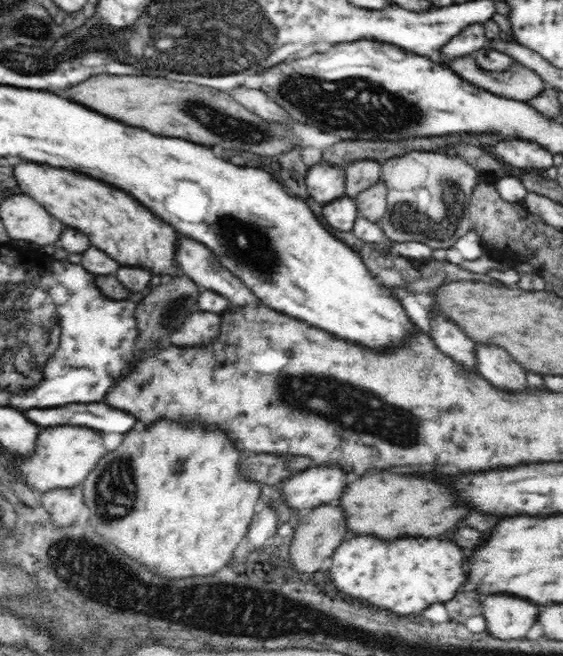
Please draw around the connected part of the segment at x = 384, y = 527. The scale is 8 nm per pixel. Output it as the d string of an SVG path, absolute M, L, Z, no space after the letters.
M378 472L360 478L346 486L340 506L346 516L346 526L358 536L376 536L382 540L404 536L436 536L458 528L460 518L470 514L440 482L414 478L406 474Z

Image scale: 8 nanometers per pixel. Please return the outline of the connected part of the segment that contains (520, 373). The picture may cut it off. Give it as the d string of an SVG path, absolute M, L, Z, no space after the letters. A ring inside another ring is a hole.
M476 343L476 370L500 390L528 390L525 368L522 368L506 350L493 344Z

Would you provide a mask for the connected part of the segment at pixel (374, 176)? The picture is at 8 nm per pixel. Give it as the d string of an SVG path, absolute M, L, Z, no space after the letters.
M371 159L354 161L344 168L346 170L345 195L347 197L354 198L358 193L382 180L382 163L378 161Z

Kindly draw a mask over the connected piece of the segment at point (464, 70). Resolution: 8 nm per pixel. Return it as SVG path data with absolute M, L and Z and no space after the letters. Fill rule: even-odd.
M462 55L460 58L440 64L452 69L454 73L474 86L520 102L527 102L528 98L536 98L546 88L546 81L534 69L516 60L502 72L482 70L476 64L473 55Z

